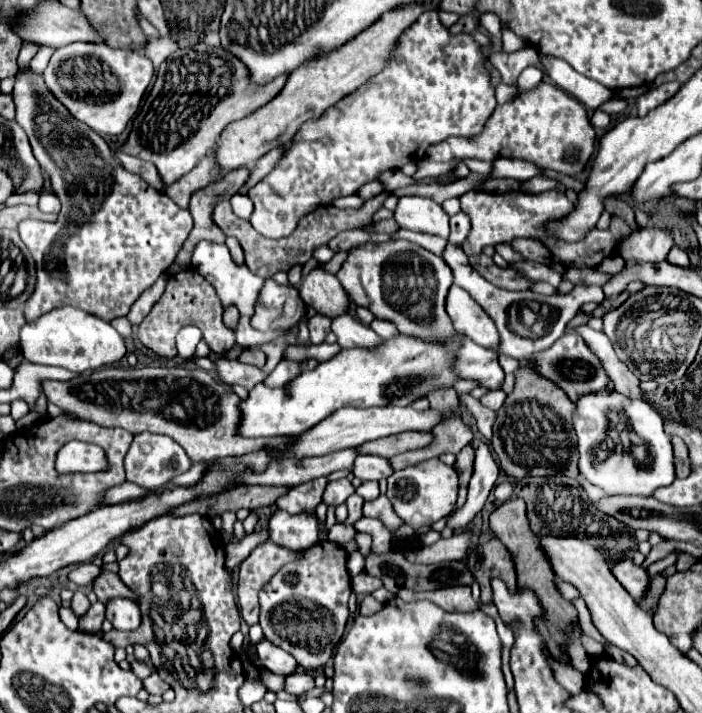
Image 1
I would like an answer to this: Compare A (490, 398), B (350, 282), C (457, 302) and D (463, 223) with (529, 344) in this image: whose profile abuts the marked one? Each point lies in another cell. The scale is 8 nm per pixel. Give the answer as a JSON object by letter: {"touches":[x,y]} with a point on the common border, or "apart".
{"A":"apart","B":{"touches":[449,267]},"C":{"touches":[484,312]},"D":{"touches":[455,243]}}

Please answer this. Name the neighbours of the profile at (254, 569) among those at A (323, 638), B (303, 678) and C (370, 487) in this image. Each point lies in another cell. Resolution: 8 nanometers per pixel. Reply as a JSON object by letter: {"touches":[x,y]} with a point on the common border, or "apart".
{"A":{"touches":[268,581]},"B":"apart","C":"apart"}

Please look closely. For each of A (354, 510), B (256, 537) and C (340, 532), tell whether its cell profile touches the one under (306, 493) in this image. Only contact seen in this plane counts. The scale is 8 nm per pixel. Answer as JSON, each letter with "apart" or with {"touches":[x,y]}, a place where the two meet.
{"A":"apart","B":"apart","C":"apart"}

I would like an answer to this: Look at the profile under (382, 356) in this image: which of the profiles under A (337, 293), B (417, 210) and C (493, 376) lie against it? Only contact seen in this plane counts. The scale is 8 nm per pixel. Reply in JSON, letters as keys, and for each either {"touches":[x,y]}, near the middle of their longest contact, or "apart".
{"A":"apart","B":"apart","C":{"touches":[452,366]}}

